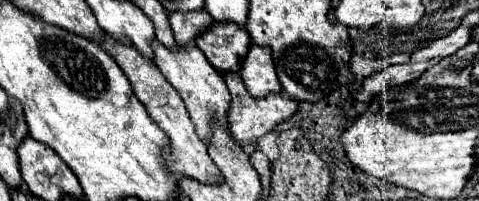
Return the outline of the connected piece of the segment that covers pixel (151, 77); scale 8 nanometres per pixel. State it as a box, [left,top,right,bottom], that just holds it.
[102,38,224,184]

